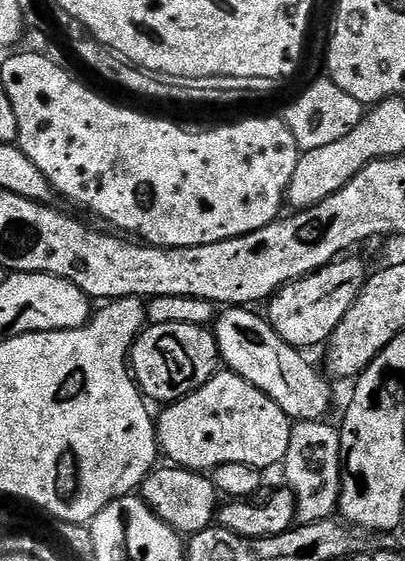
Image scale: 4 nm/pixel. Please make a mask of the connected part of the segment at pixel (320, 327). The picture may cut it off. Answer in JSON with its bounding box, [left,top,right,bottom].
[266,255,370,351]

